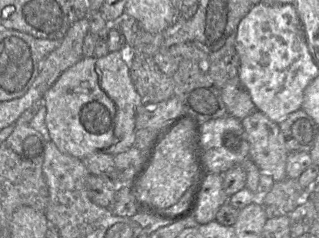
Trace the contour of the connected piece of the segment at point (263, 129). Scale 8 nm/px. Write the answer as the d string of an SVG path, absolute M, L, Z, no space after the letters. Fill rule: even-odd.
M256 110L241 120L249 142L249 157L262 173L269 174L275 182L286 175L287 150L279 123Z

